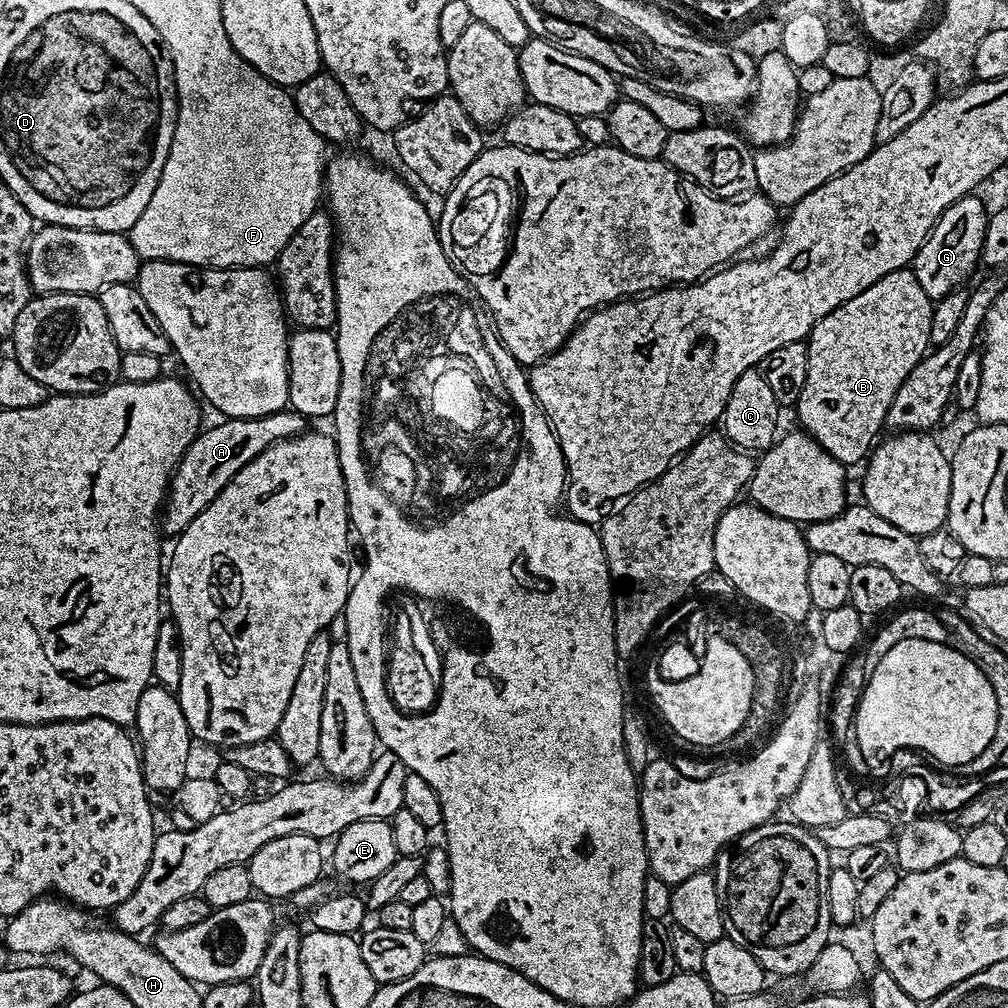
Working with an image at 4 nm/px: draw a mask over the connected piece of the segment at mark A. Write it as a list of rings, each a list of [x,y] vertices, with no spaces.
[[[291,410],[272,413],[262,418],[224,418],[219,422],[221,424],[216,424],[213,428],[205,427],[201,431],[172,473],[162,509],[162,528],[165,533],[183,532],[194,518],[198,518],[198,514],[202,514],[202,510],[206,510],[206,506],[210,506],[210,502],[214,502],[214,498],[232,481],[234,474],[242,470],[242,466],[258,458],[258,454],[262,454],[270,445],[299,436],[306,428],[305,417]]]

